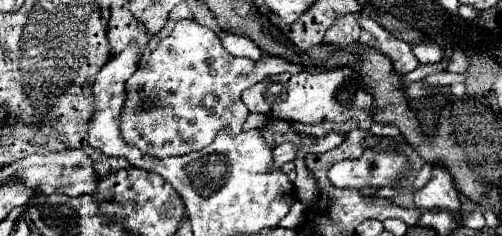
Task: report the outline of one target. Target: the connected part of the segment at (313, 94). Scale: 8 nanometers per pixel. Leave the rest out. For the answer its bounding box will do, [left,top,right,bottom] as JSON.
[242,68,372,130]

